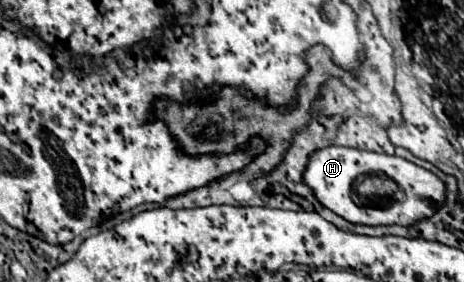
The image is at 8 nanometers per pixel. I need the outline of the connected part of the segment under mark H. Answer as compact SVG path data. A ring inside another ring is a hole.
M327 146L311 152L307 168L303 172L303 184L309 186L315 198L331 212L339 214L341 218L353 224L369 224L369 226L377 224L411 226L421 218L429 218L445 200L445 186L433 172L419 168L417 164L411 164L399 156L377 154L347 146ZM381 174L387 178L387 186L359 186L361 180L365 180L367 176L381 176ZM373 188L375 188L375 204L363 204L373 202L371 200Z

